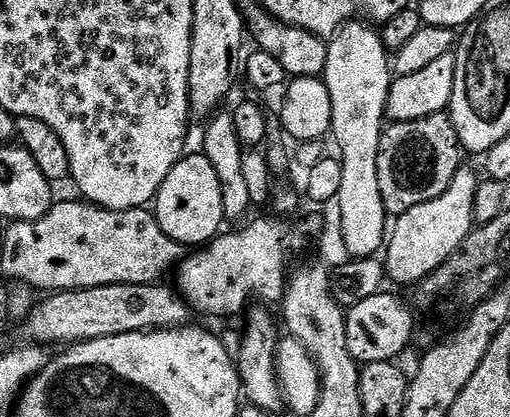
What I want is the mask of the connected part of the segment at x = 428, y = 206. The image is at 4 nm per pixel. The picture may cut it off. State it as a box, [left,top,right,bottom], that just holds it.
[384,169,480,285]

